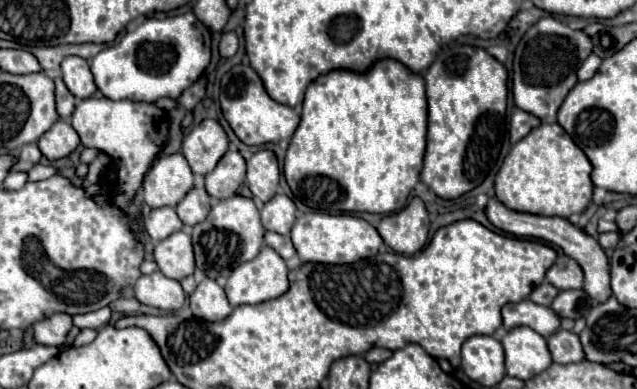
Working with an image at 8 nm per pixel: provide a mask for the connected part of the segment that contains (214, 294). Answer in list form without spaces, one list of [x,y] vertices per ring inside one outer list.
[[[205,278],[203,284],[199,284],[191,294],[191,310],[197,318],[217,322],[227,318],[233,308],[225,296],[225,290],[213,278]]]

